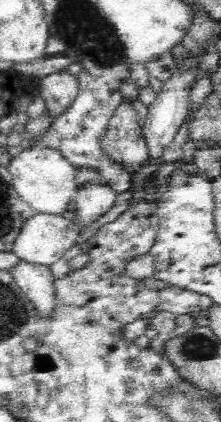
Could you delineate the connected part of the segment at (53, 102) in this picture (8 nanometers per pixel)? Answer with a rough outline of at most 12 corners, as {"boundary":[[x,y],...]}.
{"boundary":[[52,73],[37,80],[56,118],[79,96],[79,77]]}

